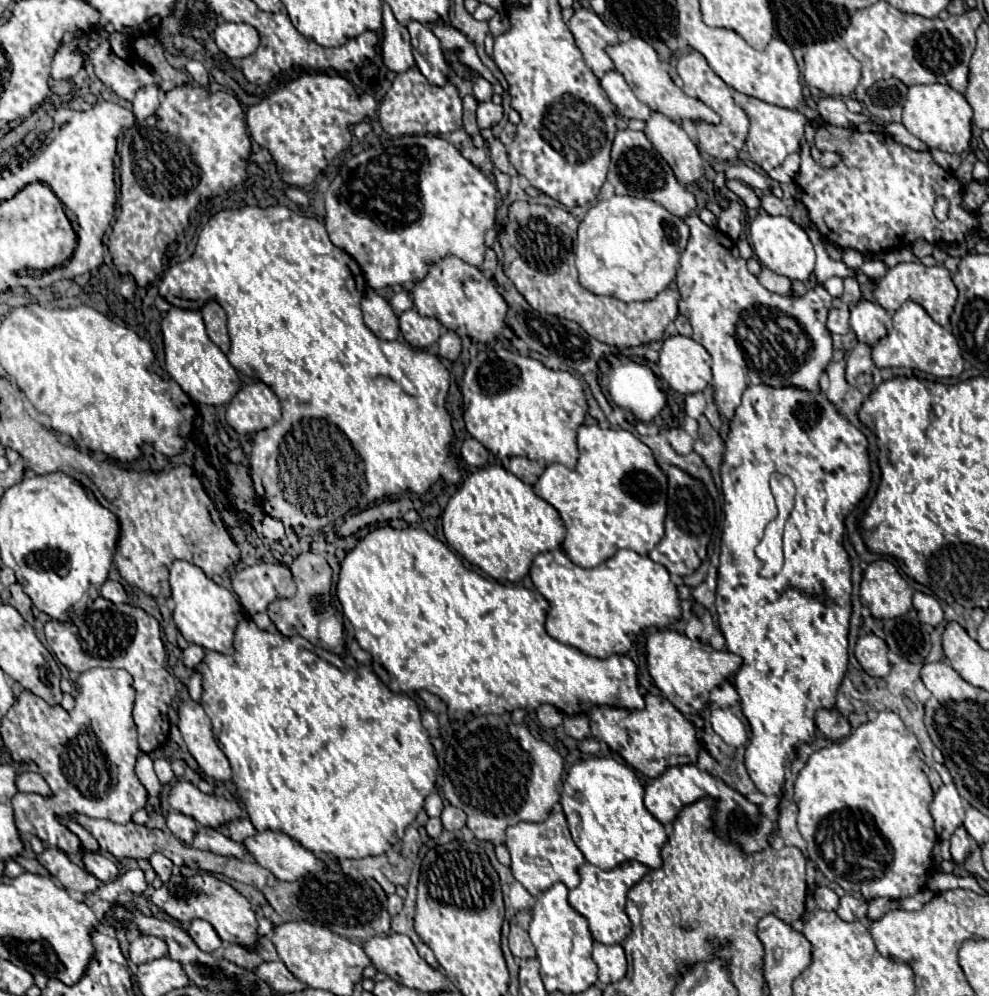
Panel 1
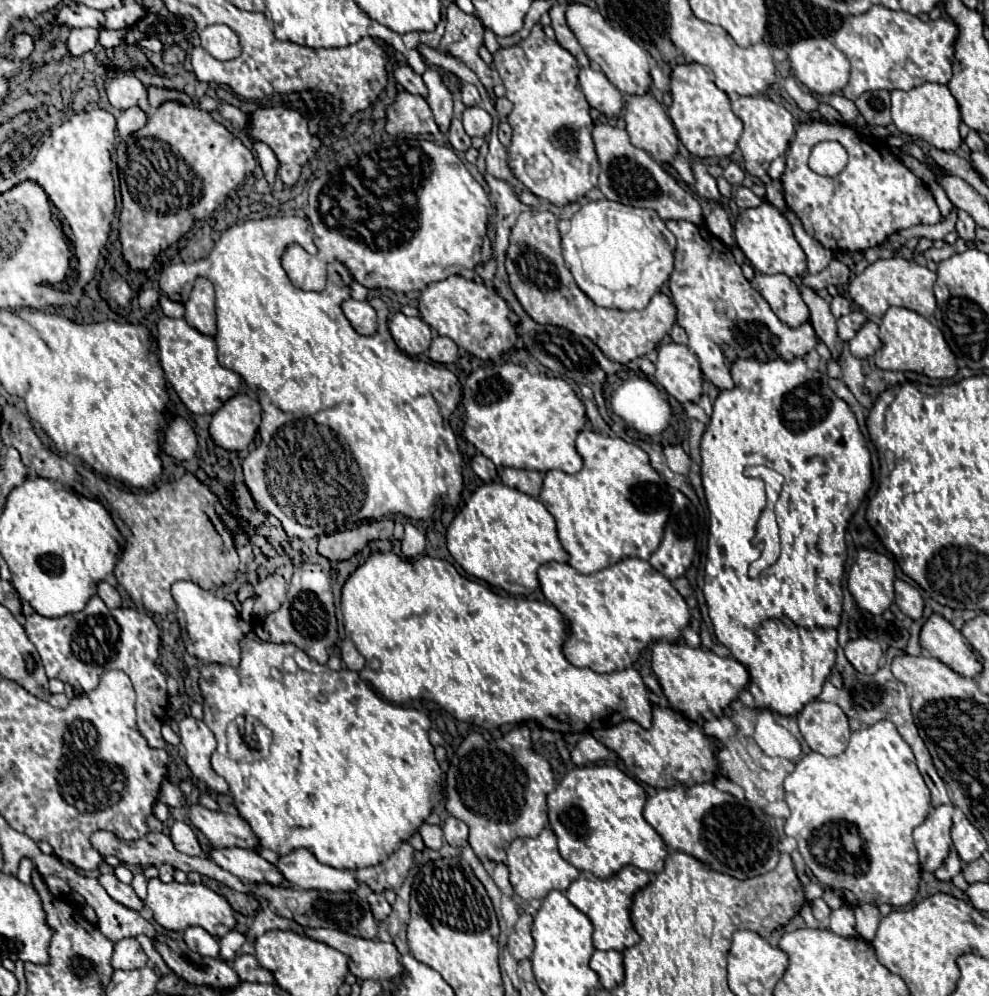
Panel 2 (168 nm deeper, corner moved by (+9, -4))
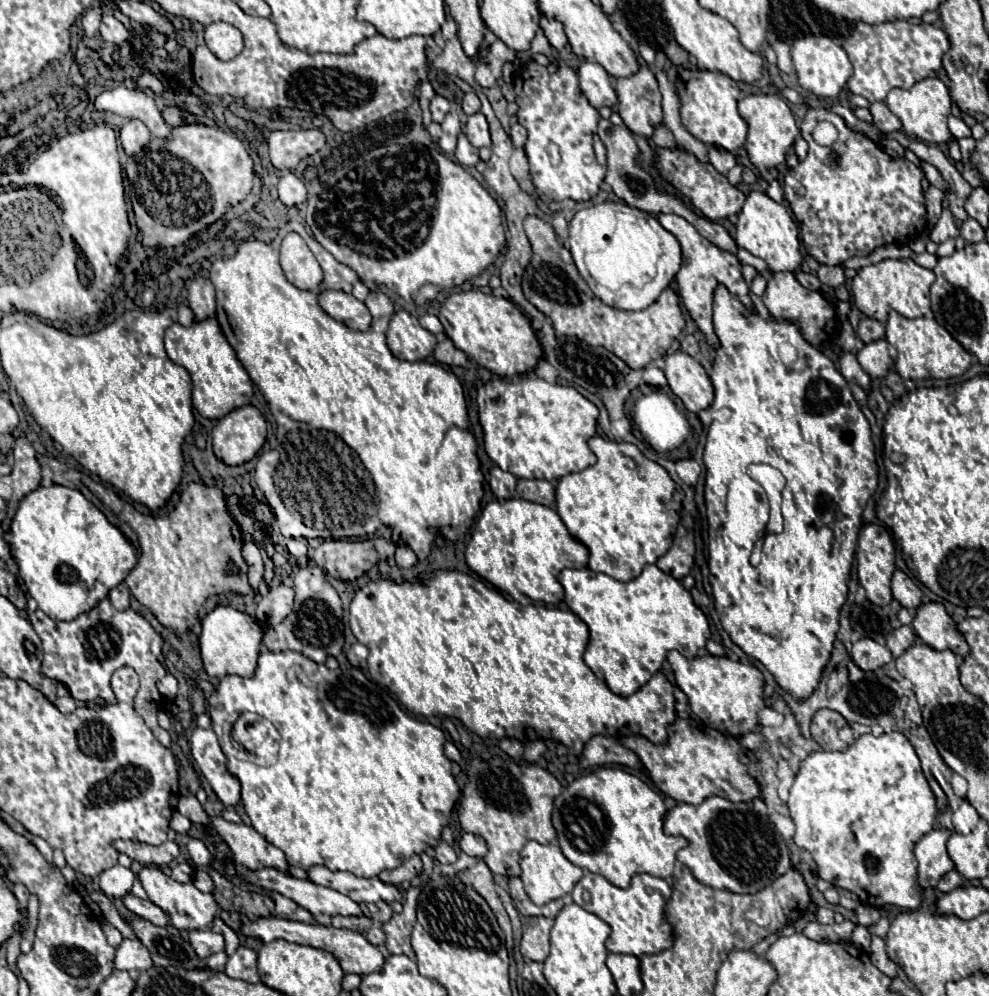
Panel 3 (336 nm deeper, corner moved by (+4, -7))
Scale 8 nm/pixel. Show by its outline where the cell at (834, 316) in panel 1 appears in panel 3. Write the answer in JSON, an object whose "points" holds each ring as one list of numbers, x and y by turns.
{"points":[[862,318,860,324,858,324,858,330,856,330,856,336,868,344,868,342,874,342,878,338,884,338,884,324,874,320,874,318]]}

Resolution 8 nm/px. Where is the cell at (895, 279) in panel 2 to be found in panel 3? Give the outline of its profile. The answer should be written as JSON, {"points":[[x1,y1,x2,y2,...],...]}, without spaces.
{"points":[[912,258,882,260,878,264,870,264,858,270,856,278,852,280,852,298,860,312,880,322,886,322,890,310,896,310,906,318,932,316,930,286,934,280,936,280,934,272,918,266]]}

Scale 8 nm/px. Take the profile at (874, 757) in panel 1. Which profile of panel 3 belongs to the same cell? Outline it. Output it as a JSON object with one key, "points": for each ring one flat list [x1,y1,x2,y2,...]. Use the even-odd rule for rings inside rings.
{"points":[[902,732,882,736,864,734,846,752,812,752,800,764,790,788,788,808,796,824,794,844,812,854,822,880,850,890,868,906,882,908,884,904,894,904,904,910,920,906,924,890,916,880,918,862,914,858,914,846,922,834,934,828,938,810,934,792,922,774,920,760],[866,856,876,858,876,866,868,866]]}

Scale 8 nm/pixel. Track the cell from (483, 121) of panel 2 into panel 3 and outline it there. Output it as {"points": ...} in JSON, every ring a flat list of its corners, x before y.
{"points":[[476,112,476,114,468,116,464,134,468,136,468,140,470,140,472,146,476,146,476,148,488,146,490,148,490,130,488,130,486,116,482,112]]}

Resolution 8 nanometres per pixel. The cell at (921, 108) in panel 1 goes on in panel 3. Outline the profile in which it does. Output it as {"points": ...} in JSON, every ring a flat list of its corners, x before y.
{"points":[[926,78,922,82,916,82,910,90,892,88,886,96,886,106,896,114,902,122,902,128,906,136,918,138,928,144,948,144,952,140,952,134,948,130,948,116,952,108,952,100,948,94,948,88,938,78]]}

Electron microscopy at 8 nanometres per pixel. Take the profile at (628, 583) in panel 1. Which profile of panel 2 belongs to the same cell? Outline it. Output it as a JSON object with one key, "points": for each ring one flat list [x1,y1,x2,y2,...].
{"points":[[637,557,623,559,621,563,591,575,583,575,567,563,551,561,539,567,539,581,545,599,553,603,569,621,569,639,563,647,565,657,575,667,589,667,597,673,613,673,631,667,649,643,661,639,677,643,681,639,681,631,691,621,689,607,685,599,677,593,677,589,671,585,671,581,663,577,659,571,655,571,647,561]]}

